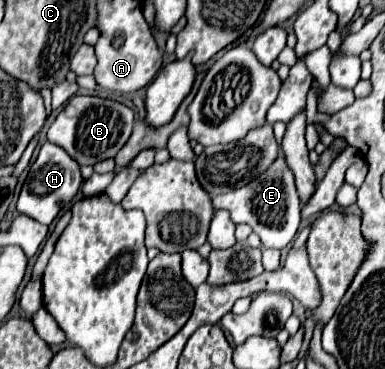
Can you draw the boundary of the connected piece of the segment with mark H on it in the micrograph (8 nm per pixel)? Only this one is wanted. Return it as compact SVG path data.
M45 142L39 150L35 164L31 166L31 170L25 178L23 190L17 200L17 210L21 214L27 214L27 216L39 220L41 224L49 226L55 220L55 216L61 212L61 208L73 200L73 196L79 192L81 184L83 184L83 176L81 176L79 164L61 146Z

